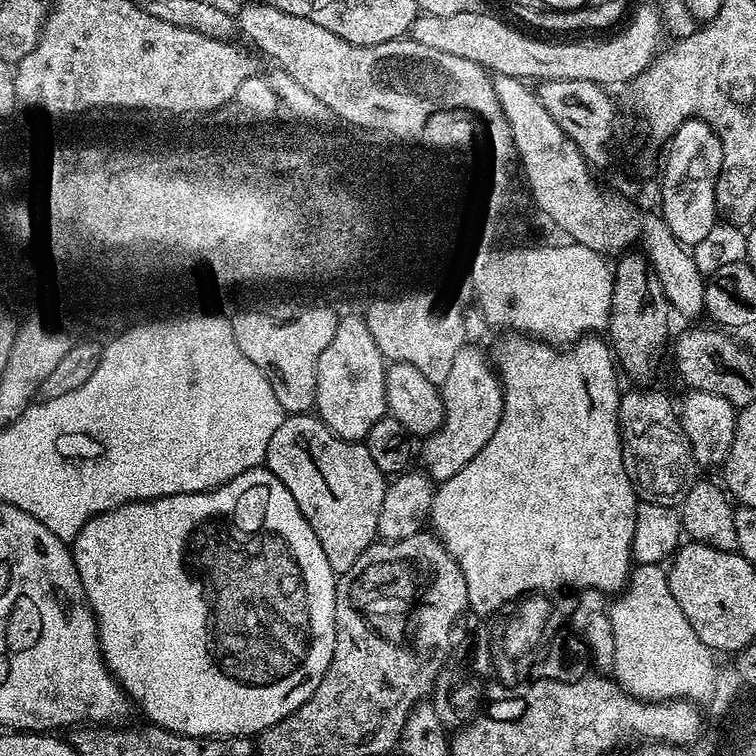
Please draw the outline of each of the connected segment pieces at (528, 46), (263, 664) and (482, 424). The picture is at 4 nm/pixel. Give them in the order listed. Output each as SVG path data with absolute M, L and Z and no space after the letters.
M655 3L644 4L636 13L631 13L630 19L619 29L617 36L609 40L580 40L584 38L568 38L565 44L555 44L555 39L535 40L534 37L524 37L516 28L511 28L504 20L491 16L488 12L472 12L465 10L458 14L420 14L417 15L410 29L410 39L422 46L430 46L434 50L442 50L442 54L454 54L458 58L470 58L470 62L481 64L489 73L496 76L517 76L525 82L536 80L589 80L595 84L613 86L612 84L624 84L635 81L641 76L661 51L660 32L665 31L664 22L660 19L660 12Z
M266 466L246 470L211 492L160 496L157 500L135 500L123 508L115 508L113 512L101 512L99 516L92 517L90 530L81 532L71 541L70 547L76 559L76 569L85 586L92 586L99 580L112 580L112 596L116 599L116 624L99 625L100 650L120 687L152 719L149 721L155 727L187 736L255 737L305 704L330 666L336 641L334 606L338 576L333 572L330 562L326 562L326 553L322 551L318 538L314 538L310 522L306 522L302 510L298 510L294 494L290 494L290 490L286 490L286 486L282 486L280 479Z
M472 346L458 350L450 365L450 374L444 384L439 385L440 397L444 403L444 421L437 432L423 437L420 448L420 464L433 481L443 482L454 478L462 466L474 458L494 438L498 422L504 409L504 389L500 387L500 377L493 365Z

